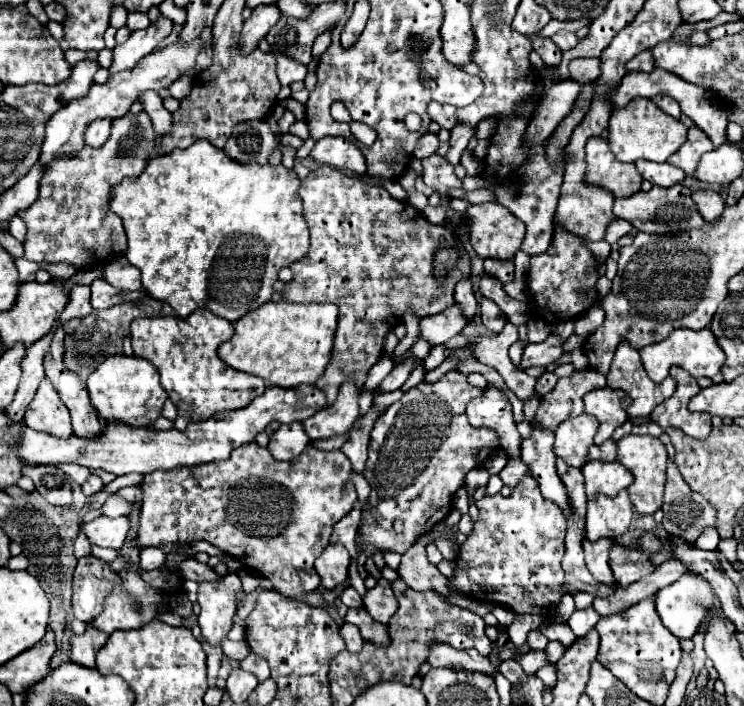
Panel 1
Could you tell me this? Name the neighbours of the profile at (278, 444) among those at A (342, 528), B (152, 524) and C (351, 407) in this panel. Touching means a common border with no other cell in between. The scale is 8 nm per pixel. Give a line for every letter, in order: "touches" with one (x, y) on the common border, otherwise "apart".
A: apart
B: touches (285, 460)
C: touches (304, 430)

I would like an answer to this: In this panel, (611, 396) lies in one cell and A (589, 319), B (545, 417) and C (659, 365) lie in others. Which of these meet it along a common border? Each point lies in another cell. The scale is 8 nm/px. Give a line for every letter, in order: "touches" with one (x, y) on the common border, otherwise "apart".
A: apart
B: touches (588, 392)
C: apart

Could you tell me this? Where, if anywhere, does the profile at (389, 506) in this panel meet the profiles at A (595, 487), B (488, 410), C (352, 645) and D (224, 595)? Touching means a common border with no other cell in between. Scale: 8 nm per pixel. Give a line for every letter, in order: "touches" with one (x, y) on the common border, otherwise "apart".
A: apart
B: touches (465, 410)
C: apart
D: apart

